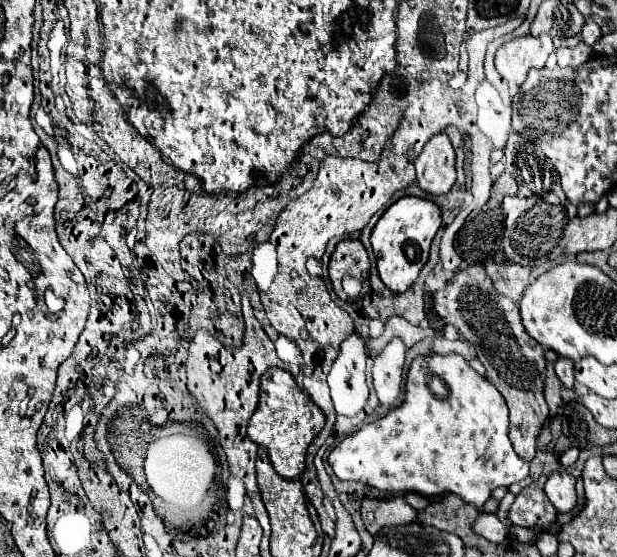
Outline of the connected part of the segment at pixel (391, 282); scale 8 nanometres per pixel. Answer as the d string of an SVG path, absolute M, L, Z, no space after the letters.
M404 196L398 202L394 202L376 222L372 230L372 248L378 258L378 272L386 288L390 288L396 294L406 292L412 282L418 278L420 268L428 260L430 242L436 236L440 228L440 208L432 200L416 198L416 196Z

